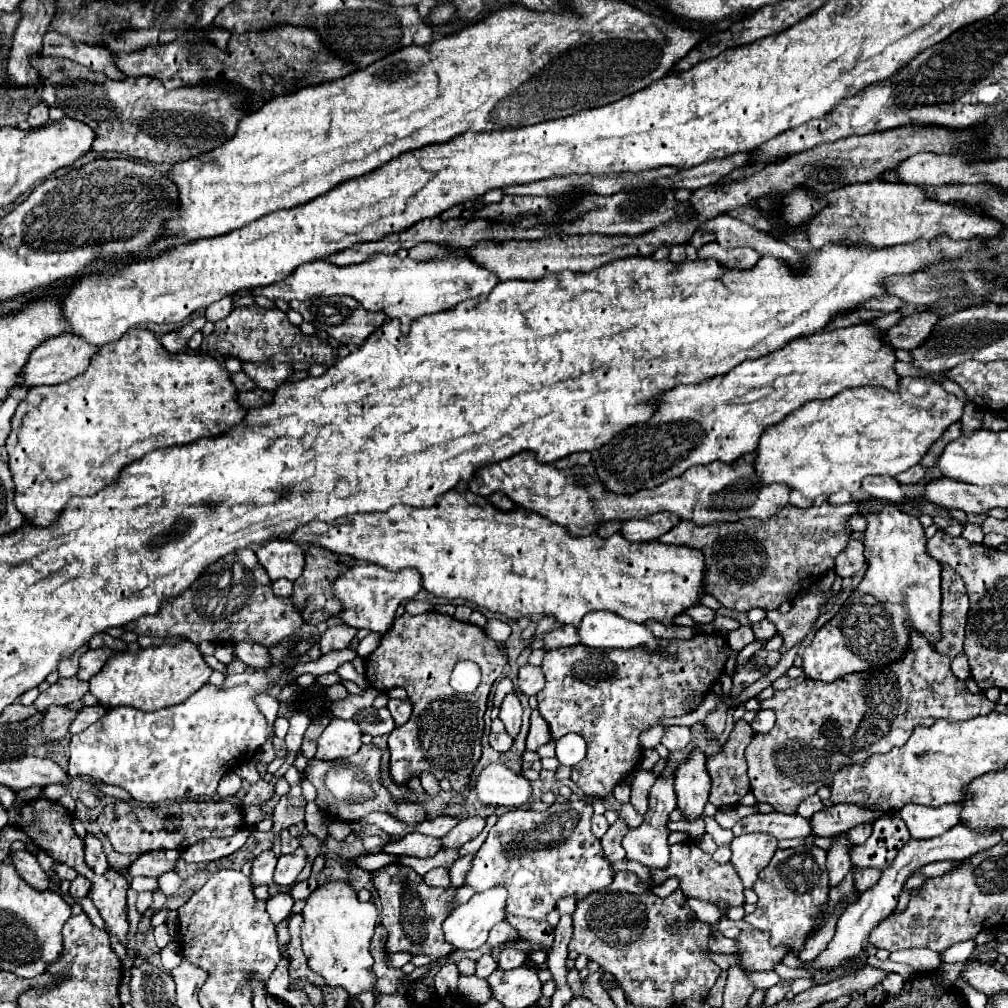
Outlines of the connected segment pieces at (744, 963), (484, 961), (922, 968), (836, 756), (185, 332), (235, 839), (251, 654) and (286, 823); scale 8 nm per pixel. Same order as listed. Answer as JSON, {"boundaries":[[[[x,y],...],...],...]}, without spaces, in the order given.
{"boundaries":[[[[761,930],[741,932],[737,938],[739,954],[741,954],[741,968],[745,970],[773,970],[775,964],[787,954],[785,948],[771,948],[769,936]]],[[[481,956],[477,960],[477,976],[479,978],[489,978],[495,968],[497,968],[497,962],[491,956]]],[[[911,948],[911,950],[891,952],[889,958],[893,962],[905,962],[917,972],[935,972],[941,966],[939,954],[933,950],[927,950],[927,948]]],[[[913,630],[909,632],[907,650],[897,662],[891,662],[887,666],[875,666],[865,672],[853,672],[831,684],[805,678],[803,682],[789,686],[787,690],[775,690],[775,694],[769,700],[763,700],[763,704],[783,704],[781,708],[777,708],[777,722],[771,732],[755,734],[745,750],[751,792],[755,794],[757,802],[767,802],[777,812],[793,814],[797,812],[801,800],[815,794],[819,788],[829,786],[835,772],[849,764],[863,764],[875,754],[887,754],[895,746],[903,746],[917,726],[931,726],[939,718],[947,722],[957,722],[993,712],[995,702],[987,700],[983,692],[971,694],[965,682],[951,672],[949,662],[949,656],[939,654],[921,632]]],[[[193,318],[191,322],[187,322],[185,326],[181,326],[179,330],[175,330],[175,332],[169,332],[169,334],[165,334],[163,338],[161,338],[161,344],[165,346],[165,350],[167,352],[171,352],[171,354],[177,354],[177,352],[183,352],[185,348],[187,348],[187,342],[189,342],[189,338],[195,334],[195,332],[199,332],[201,328],[203,328],[203,324],[207,322],[207,318]]],[[[239,828],[233,836],[229,838],[209,838],[209,840],[199,840],[197,844],[181,850],[181,858],[185,862],[213,862],[219,858],[225,858],[239,850],[249,836],[249,828]]],[[[235,644],[235,654],[241,662],[255,669],[265,669],[271,666],[268,648],[259,644]]],[[[293,786],[289,790],[287,796],[283,796],[277,806],[275,806],[275,812],[273,812],[273,828],[271,832],[275,834],[275,840],[273,840],[273,846],[271,846],[271,852],[275,856],[281,856],[281,832],[291,828],[293,824],[301,822],[305,816],[305,798],[301,794],[301,786]]]]}

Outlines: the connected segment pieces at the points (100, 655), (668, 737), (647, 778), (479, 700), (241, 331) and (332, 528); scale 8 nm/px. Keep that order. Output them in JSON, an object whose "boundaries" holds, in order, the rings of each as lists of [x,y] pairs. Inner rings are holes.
{"boundaries":[[[[97,648],[97,650],[87,650],[81,660],[79,660],[79,672],[77,672],[77,678],[79,680],[89,680],[93,674],[97,674],[105,662],[115,654],[115,650],[111,648]]],[[[671,726],[671,728],[665,732],[665,736],[663,736],[661,742],[663,742],[671,752],[673,752],[673,750],[683,750],[683,748],[687,748],[689,742],[691,742],[691,732],[689,732],[687,726]]],[[[637,770],[635,778],[631,782],[631,804],[639,814],[645,814],[649,790],[651,790],[651,772]]],[[[405,612],[401,618],[395,618],[393,626],[383,634],[377,650],[365,662],[369,684],[373,684],[377,690],[383,690],[383,692],[395,686],[403,686],[413,702],[413,716],[409,718],[409,722],[405,722],[405,726],[397,726],[389,734],[389,742],[387,742],[389,752],[391,752],[389,772],[395,784],[407,784],[413,774],[421,776],[425,770],[429,770],[437,780],[447,778],[453,790],[459,794],[467,794],[471,790],[471,772],[481,758],[483,714],[485,714],[487,696],[493,682],[501,676],[507,664],[507,656],[505,652],[499,652],[499,646],[505,646],[505,644],[499,644],[487,638],[479,626],[455,620],[439,612],[423,612],[417,616]],[[459,660],[473,660],[481,668],[483,678],[481,678],[479,688],[473,694],[457,694],[449,686],[449,674]]],[[[259,306],[235,308],[227,318],[215,322],[213,334],[203,338],[201,352],[213,356],[233,356],[241,362],[267,364],[267,362],[323,362],[333,364],[335,350],[327,342],[319,342],[317,336],[303,334],[297,326],[287,320],[287,314],[279,308],[265,310]]],[[[449,490],[429,508],[393,506],[385,513],[351,514],[332,522],[314,520],[301,526],[289,538],[297,544],[323,546],[331,552],[349,554],[357,560],[379,564],[389,570],[417,568],[427,592],[443,598],[463,598],[491,612],[505,614],[507,618],[553,614],[561,624],[577,626],[577,620],[581,620],[585,612],[609,610],[639,624],[645,620],[671,624],[675,614],[697,604],[697,594],[703,594],[703,554],[695,548],[665,546],[657,540],[627,542],[619,532],[605,540],[597,534],[573,538],[565,528],[537,512],[525,508],[501,512],[493,508],[487,498],[475,496],[469,490]]]]}

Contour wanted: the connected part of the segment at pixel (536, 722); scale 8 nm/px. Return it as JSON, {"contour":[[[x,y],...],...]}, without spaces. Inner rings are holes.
{"contour":[[[533,710],[531,712],[531,728],[529,728],[529,734],[525,740],[527,750],[537,750],[539,746],[547,744],[549,740],[551,740],[551,732],[549,732],[547,722],[541,718],[541,714],[537,710]]]}

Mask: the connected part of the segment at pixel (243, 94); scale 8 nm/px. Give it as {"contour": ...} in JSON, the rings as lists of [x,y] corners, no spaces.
{"contour":[[[35,54],[29,58],[43,78],[43,100],[57,106],[65,116],[89,124],[97,138],[93,150],[119,152],[149,162],[183,162],[209,152],[235,136],[237,124],[251,112],[253,94],[233,82],[201,82],[167,92],[157,78],[137,76],[111,80],[65,58]]]}

